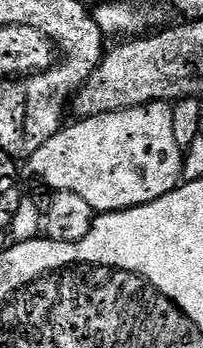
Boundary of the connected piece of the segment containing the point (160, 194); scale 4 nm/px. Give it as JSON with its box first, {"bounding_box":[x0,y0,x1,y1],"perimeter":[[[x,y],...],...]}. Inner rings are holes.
{"bounding_box":[28,102,184,214],"perimeter":[[[149,102],[143,106],[136,108],[128,108],[127,110],[117,110],[116,112],[108,112],[104,116],[92,116],[81,120],[74,120],[74,123],[63,125],[62,129],[56,132],[56,136],[52,136],[52,140],[48,140],[48,144],[44,144],[44,148],[39,148],[28,160],[30,170],[43,182],[51,191],[57,192],[76,192],[76,196],[81,196],[90,207],[98,214],[111,214],[117,210],[131,210],[134,206],[143,206],[149,202],[155,202],[157,198],[163,198],[168,192],[177,190],[182,182],[182,159],[184,152],[176,144],[176,135],[172,133],[172,112],[173,105],[169,102]]]}

